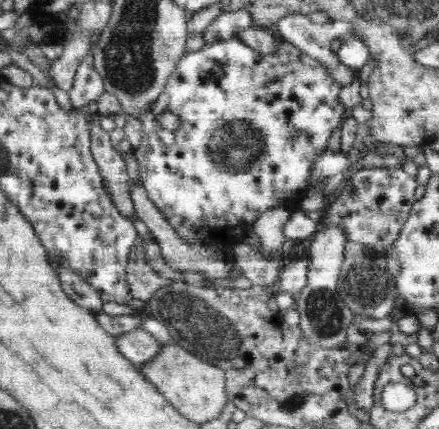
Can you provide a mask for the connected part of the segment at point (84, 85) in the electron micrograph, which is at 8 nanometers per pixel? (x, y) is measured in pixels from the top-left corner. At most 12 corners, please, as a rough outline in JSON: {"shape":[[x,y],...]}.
{"shape":[[92,53],[80,61],[68,91],[72,106],[85,109],[105,92]]}

